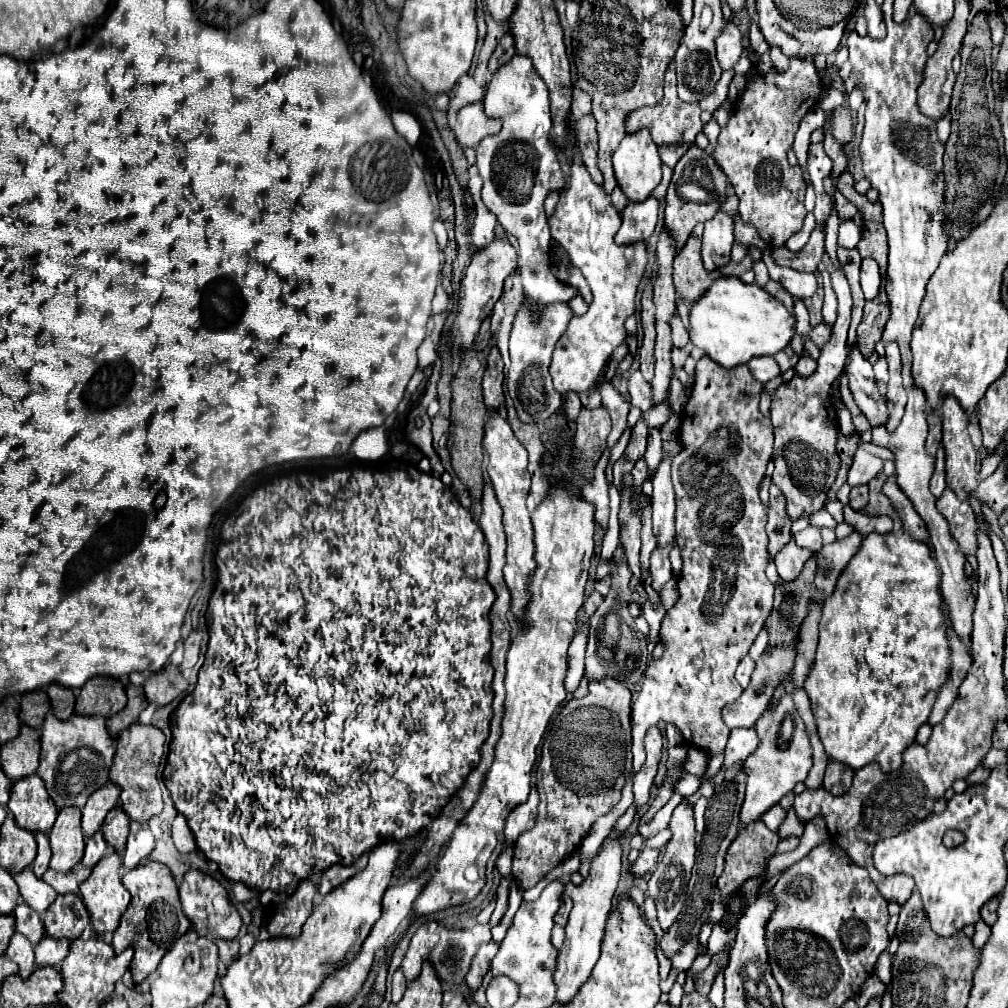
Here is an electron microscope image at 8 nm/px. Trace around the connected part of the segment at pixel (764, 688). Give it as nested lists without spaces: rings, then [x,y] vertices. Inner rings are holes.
[[[790,643],[790,645],[774,645],[774,647],[766,647],[764,653],[760,655],[760,659],[756,661],[756,669],[752,673],[752,681],[748,685],[748,689],[744,689],[744,693],[740,695],[740,699],[736,699],[736,703],[728,705],[724,709],[724,723],[734,729],[734,727],[754,727],[754,723],[760,719],[760,715],[768,709],[772,697],[774,697],[774,691],[780,683],[786,681],[788,673],[792,671],[794,667],[794,659],[796,659],[796,643]]]

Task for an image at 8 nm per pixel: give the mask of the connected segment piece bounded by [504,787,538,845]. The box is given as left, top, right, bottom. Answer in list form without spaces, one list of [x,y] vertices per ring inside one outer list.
[[[532,787],[528,801],[518,805],[516,811],[512,811],[508,815],[506,829],[504,829],[504,843],[514,845],[522,833],[526,833],[534,827],[536,815],[538,815],[538,791],[536,791],[536,787]]]

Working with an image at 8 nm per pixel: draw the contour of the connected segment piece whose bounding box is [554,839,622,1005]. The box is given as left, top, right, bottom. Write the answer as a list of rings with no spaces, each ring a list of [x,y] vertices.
[[[606,839],[602,851],[594,857],[590,875],[578,885],[572,887],[572,883],[566,883],[564,895],[568,895],[574,903],[568,925],[566,925],[566,939],[562,947],[558,949],[558,959],[556,959],[556,971],[554,971],[554,983],[556,983],[556,1003],[566,1005],[574,999],[578,989],[588,981],[598,957],[600,957],[600,943],[604,937],[604,925],[612,909],[612,897],[620,879],[622,871],[622,849],[620,849],[620,839]]]

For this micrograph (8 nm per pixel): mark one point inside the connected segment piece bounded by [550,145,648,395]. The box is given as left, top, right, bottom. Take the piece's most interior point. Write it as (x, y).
(585, 221)

